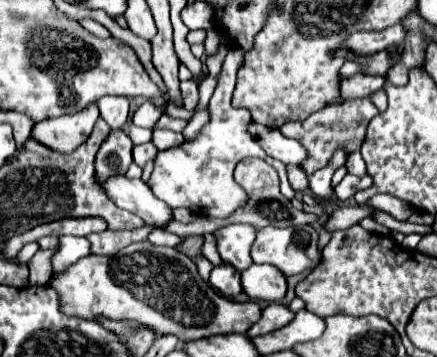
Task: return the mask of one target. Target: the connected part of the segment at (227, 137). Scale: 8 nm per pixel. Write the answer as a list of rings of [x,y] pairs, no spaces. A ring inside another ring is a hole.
[[[230,46],[228,54],[224,58],[218,86],[216,86],[214,96],[208,106],[210,122],[202,128],[202,132],[194,140],[182,142],[180,148],[170,148],[170,150],[158,152],[158,156],[154,158],[154,172],[148,180],[148,186],[154,192],[154,196],[168,202],[168,206],[172,206],[172,210],[188,208],[200,216],[228,218],[228,214],[232,214],[232,210],[244,206],[246,194],[234,180],[234,168],[242,160],[242,156],[256,156],[256,158],[266,160],[270,166],[274,166],[280,176],[281,193],[288,200],[295,197],[295,191],[286,178],[286,166],[282,162],[270,158],[260,148],[260,144],[250,136],[250,132],[248,132],[248,124],[252,122],[250,112],[246,108],[234,108],[230,104],[232,92],[234,92],[234,82],[236,82],[236,70],[240,68],[242,62],[244,62],[244,50],[240,46]]]

